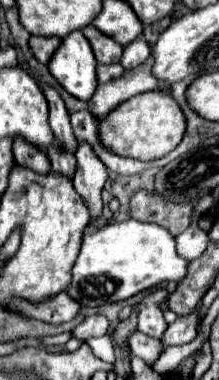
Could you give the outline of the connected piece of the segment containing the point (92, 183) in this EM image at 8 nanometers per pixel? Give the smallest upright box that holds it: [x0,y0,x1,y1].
[72,142,108,218]

